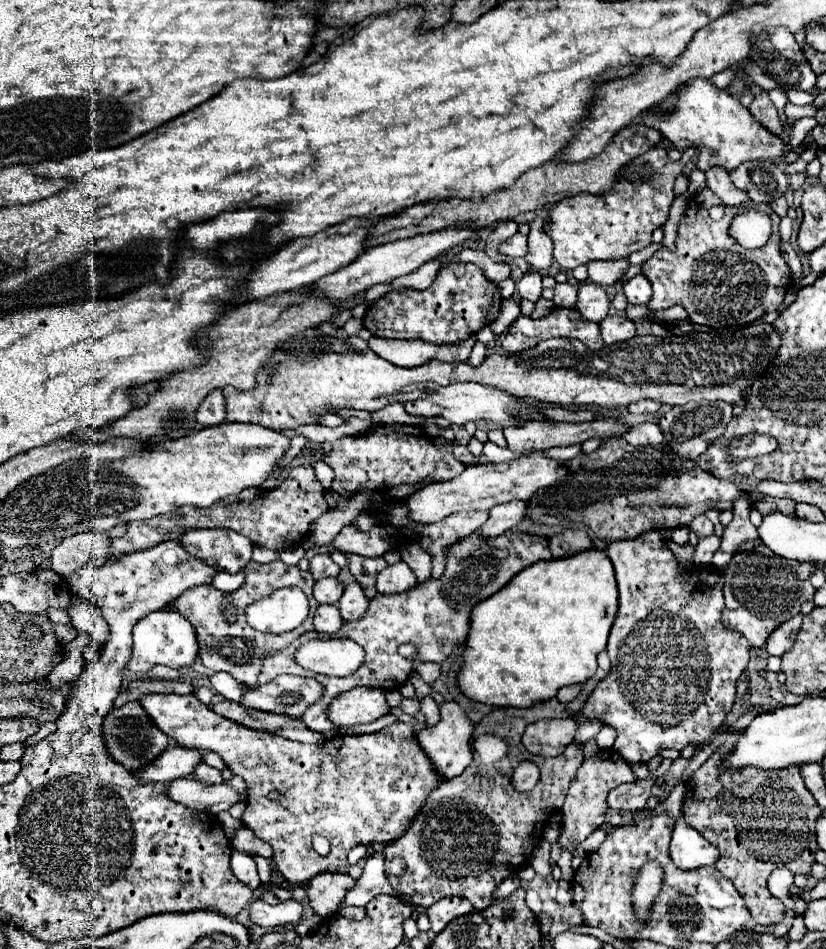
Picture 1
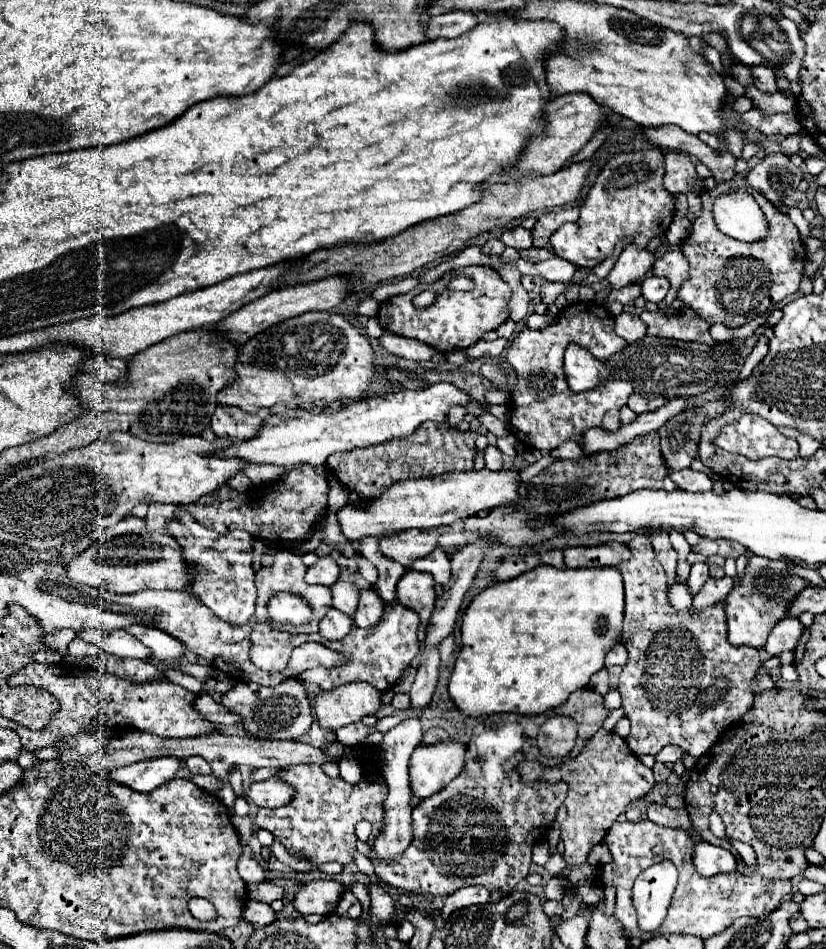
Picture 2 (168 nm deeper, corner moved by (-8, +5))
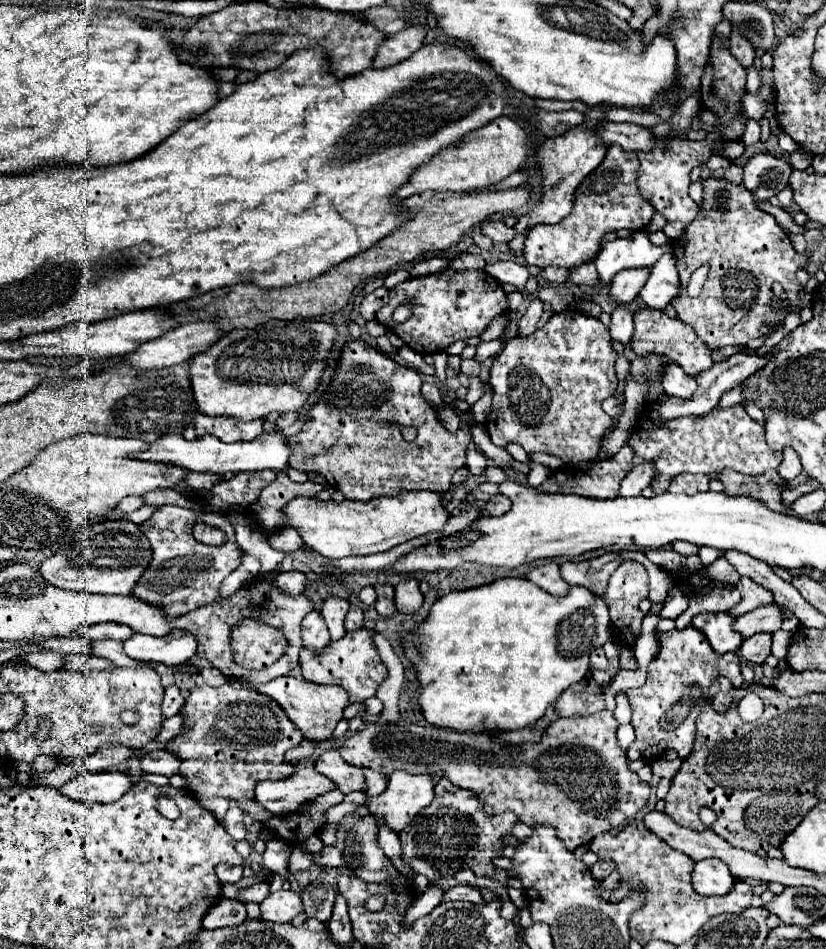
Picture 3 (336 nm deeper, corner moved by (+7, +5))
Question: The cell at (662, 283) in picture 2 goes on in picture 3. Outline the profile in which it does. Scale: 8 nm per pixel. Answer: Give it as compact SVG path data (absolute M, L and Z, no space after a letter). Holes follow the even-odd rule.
M663 255L653 267L651 267L651 275L645 283L645 287L641 289L641 299L643 303L647 303L647 307L651 309L659 309L665 311L667 305L673 303L673 299L677 299L681 283L679 283L679 275L675 269L675 259L673 255Z

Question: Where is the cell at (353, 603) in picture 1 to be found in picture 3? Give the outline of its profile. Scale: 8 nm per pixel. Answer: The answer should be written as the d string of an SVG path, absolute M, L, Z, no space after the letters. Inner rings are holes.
M351 605L347 617L345 617L345 629L347 631L357 631L363 627L363 609L359 605Z

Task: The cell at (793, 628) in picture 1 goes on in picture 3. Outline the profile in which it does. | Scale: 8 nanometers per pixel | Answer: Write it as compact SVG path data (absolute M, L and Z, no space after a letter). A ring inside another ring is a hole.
M753 635L741 643L741 659L747 663L763 663L771 653L771 635Z

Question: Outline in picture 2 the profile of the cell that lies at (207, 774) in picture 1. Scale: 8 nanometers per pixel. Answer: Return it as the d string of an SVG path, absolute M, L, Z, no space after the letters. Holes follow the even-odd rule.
M188 757L186 761L186 767L196 775L210 775L212 773L212 767L210 763L206 763L206 759L200 759L200 757Z

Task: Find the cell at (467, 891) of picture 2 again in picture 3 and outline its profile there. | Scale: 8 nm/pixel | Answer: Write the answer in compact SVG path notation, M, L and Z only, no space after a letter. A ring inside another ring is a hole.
M455 885L445 891L443 901L469 901L469 903L483 903L483 895L477 887L471 885Z

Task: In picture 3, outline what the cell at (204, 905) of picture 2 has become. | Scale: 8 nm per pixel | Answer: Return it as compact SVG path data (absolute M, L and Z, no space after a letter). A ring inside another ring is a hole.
M219 899L209 913L203 915L201 925L203 929L221 929L221 927L235 927L247 919L245 905L239 901L229 901L229 899Z

